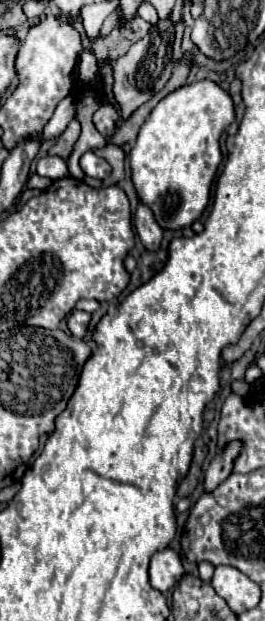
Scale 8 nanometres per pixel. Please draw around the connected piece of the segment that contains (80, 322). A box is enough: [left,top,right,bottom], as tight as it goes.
[69,310,91,338]

